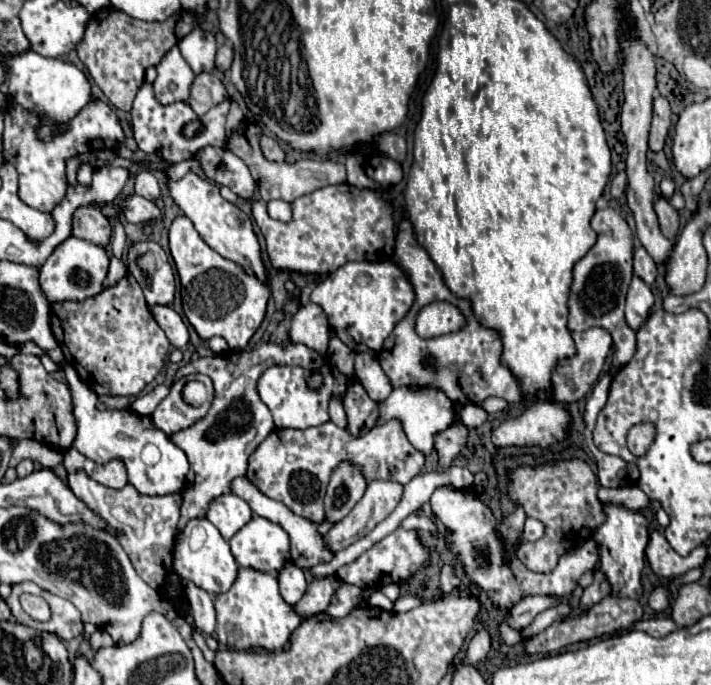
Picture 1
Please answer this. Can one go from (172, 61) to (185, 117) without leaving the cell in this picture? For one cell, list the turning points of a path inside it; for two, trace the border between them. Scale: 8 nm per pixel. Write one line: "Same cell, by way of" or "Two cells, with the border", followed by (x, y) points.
Two cells, with the border (152, 84), (155, 97), (157, 97), (157, 99), (161, 103), (168, 105), (169, 103), (176, 103), (181, 101), (188, 102)

